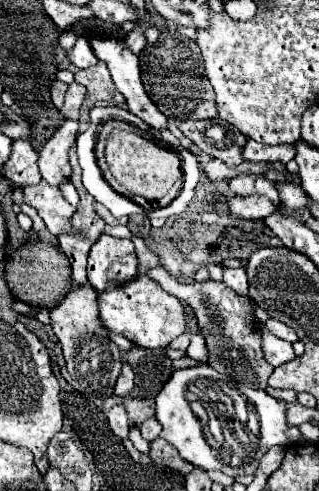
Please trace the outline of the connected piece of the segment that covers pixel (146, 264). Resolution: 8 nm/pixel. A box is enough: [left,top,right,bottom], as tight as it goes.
[132,236,160,275]

